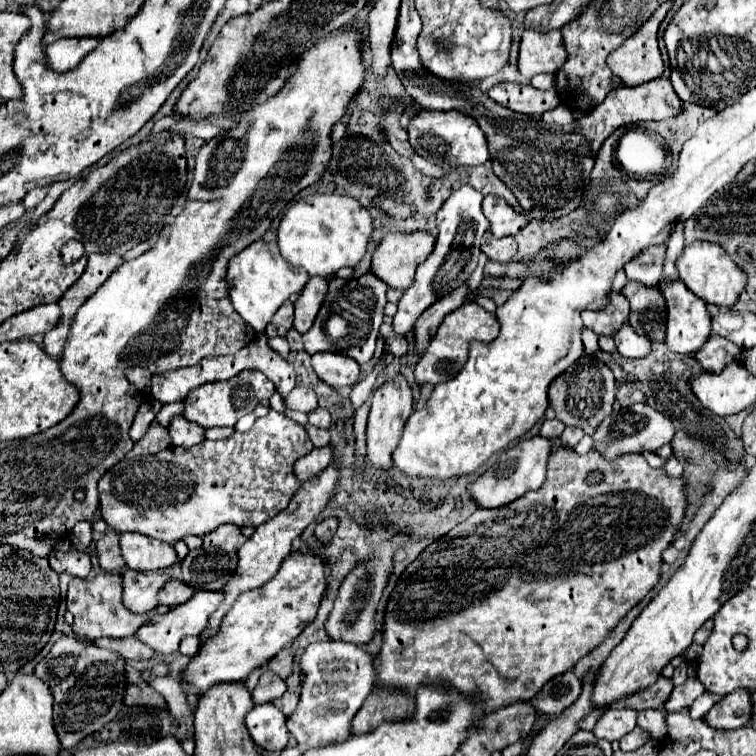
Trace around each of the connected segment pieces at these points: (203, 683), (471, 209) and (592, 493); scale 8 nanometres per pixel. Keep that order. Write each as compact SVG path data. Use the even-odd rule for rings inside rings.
M292 550L270 582L238 596L234 608L230 608L222 620L222 630L190 660L186 680L194 684L198 692L204 692L208 686L218 682L242 682L254 668L266 664L272 656L276 656L278 650L292 644L318 612L322 594L326 590L324 568L326 562L320 558L320 554L314 554L312 550Z
M472 186L458 188L438 210L436 224L438 224L438 236L436 236L436 248L432 254L418 266L414 284L404 292L404 296L398 302L398 312L392 320L392 328L400 336L408 336L414 332L414 324L418 316L440 296L452 292L452 288L458 288L466 282L466 278L476 270L478 256L480 256L480 238L490 228L486 216L480 210L482 194L476 192Z
M560 446L550 452L548 458L548 472L546 482L540 490L524 494L518 502L512 502L498 510L476 510L468 520L452 528L448 534L438 538L434 544L430 544L400 576L388 606L386 606L386 618L384 618L384 644L380 652L376 654L378 662L378 680L388 682L392 686L404 688L410 694L422 684L434 684L434 682L448 682L456 690L464 694L480 694L484 700L484 708L496 710L500 706L518 702L518 700L530 700L552 676L558 676L574 664L590 654L594 648L598 648L604 638L612 632L612 628L618 626L618 622L658 584L662 572L662 552L672 544L676 532L680 532L680 524L684 520L684 512L688 506L686 500L686 482L682 476L668 476L664 468L650 468L648 462L642 458L642 454L628 454L618 460L606 460L600 456L600 452L592 450L588 454L576 454L572 448ZM586 468L600 468L604 474L602 482L598 486L586 486L584 476Z

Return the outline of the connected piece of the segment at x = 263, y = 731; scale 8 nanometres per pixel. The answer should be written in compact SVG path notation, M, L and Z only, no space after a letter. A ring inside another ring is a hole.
M274 704L254 706L246 716L246 726L262 750L282 752L288 744L290 732L286 728L286 716Z

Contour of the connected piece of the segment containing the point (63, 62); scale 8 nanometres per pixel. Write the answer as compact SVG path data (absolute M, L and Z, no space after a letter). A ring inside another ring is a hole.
M60 38L56 44L46 46L46 58L50 68L66 72L78 66L78 62L96 48L98 38Z

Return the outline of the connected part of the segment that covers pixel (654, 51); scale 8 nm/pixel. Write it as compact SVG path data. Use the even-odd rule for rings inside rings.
M662 2L658 10L638 28L636 36L628 38L620 48L608 56L610 70L624 80L626 86L638 86L658 78L664 72L658 50L658 28L672 2Z

